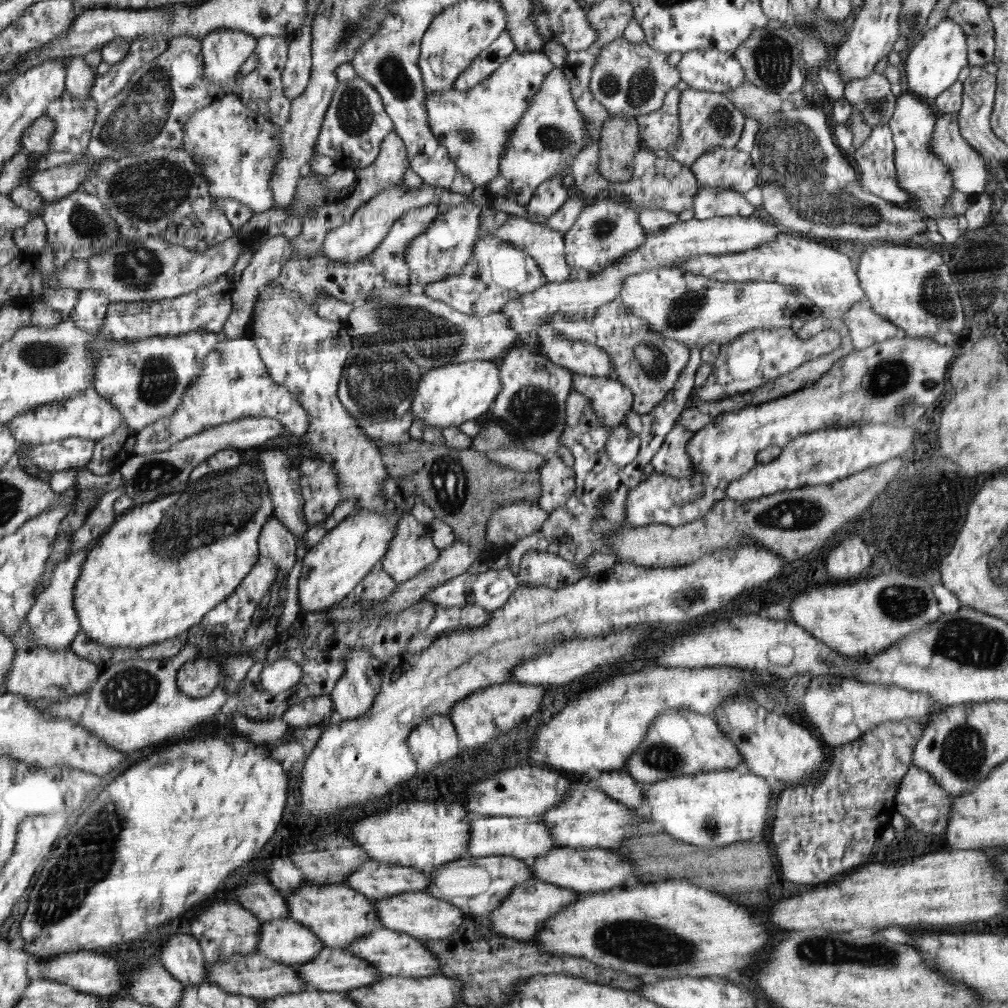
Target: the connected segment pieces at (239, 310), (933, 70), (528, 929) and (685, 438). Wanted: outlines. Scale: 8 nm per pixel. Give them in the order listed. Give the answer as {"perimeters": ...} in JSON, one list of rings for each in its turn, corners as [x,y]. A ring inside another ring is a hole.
{"perimeters":[[[[279,234],[273,237],[266,237],[265,240],[266,242],[262,243],[260,248],[252,255],[250,263],[242,271],[239,283],[233,289],[232,304],[234,305],[234,310],[231,318],[227,320],[227,326],[224,327],[224,334],[226,334],[227,340],[236,340],[236,338],[248,335],[248,322],[251,320],[251,315],[262,288],[265,288],[270,280],[278,278],[280,274],[280,262],[282,262],[282,257],[286,253],[287,239],[283,234]]],[[[945,19],[938,26],[930,28],[912,46],[905,61],[904,70],[906,82],[910,92],[920,96],[924,102],[932,102],[935,98],[957,81],[958,74],[968,65],[968,45],[966,45],[966,31],[960,23]]],[[[532,879],[519,884],[512,894],[504,899],[494,912],[483,917],[483,920],[489,924],[492,932],[496,932],[496,936],[529,941],[534,935],[538,935],[540,930],[544,930],[544,926],[547,926],[552,916],[570,907],[570,904],[576,902],[578,898],[580,893],[574,890]]],[[[678,422],[675,428],[666,436],[662,446],[652,457],[651,463],[654,470],[662,475],[672,475],[672,477],[690,477],[694,475],[692,460],[686,452],[686,445],[693,436],[686,431]]]]}

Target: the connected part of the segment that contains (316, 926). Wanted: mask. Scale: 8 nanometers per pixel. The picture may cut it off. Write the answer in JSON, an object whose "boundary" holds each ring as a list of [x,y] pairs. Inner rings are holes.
{"boundary":[[[307,880],[306,884],[301,884],[299,888],[284,893],[284,896],[286,904],[290,908],[288,918],[311,929],[323,940],[324,945],[330,948],[350,950],[352,943],[356,943],[356,939],[372,934],[372,931],[380,926],[378,910],[375,908],[374,902],[363,893],[356,892],[355,889],[345,886],[345,884],[320,886]]]}

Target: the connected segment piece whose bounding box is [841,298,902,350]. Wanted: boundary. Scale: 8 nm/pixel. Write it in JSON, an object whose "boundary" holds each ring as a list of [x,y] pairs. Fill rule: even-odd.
{"boundary":[[[866,298],[852,305],[850,310],[844,313],[841,322],[847,326],[853,348],[856,350],[902,335],[896,324],[872,310]]]}

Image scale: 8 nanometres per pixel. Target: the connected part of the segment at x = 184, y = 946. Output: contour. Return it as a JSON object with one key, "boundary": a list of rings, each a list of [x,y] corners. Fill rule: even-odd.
{"boundary":[[[178,932],[162,944],[158,960],[175,980],[183,982],[184,985],[205,983],[207,963],[202,956],[199,942],[189,932]]]}

